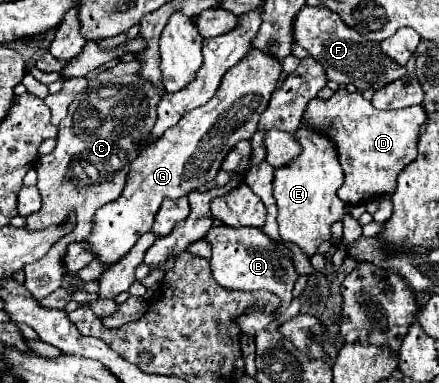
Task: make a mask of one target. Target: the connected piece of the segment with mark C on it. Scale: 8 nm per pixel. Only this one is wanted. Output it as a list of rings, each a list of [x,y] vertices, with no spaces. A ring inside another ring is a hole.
[[[108,72],[98,74],[98,78],[88,82],[88,88],[80,92],[70,108],[68,116],[58,126],[58,144],[54,152],[38,160],[38,190],[42,194],[42,208],[26,216],[26,230],[44,230],[46,226],[58,226],[74,214],[76,224],[66,238],[58,240],[38,262],[24,266],[24,286],[34,294],[34,298],[46,298],[58,290],[68,276],[64,270],[62,256],[66,256],[66,246],[86,240],[92,234],[94,214],[106,202],[120,198],[130,164],[138,154],[134,154],[134,142],[144,140],[154,122],[156,106],[164,92],[154,90],[146,78],[138,74],[132,76],[112,76]],[[72,168],[86,168],[86,182],[82,182]]]

